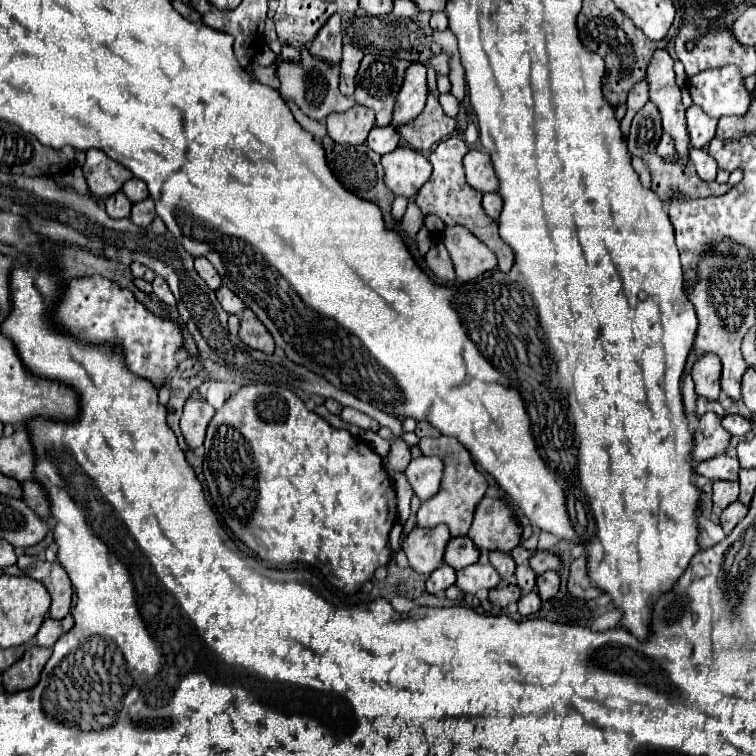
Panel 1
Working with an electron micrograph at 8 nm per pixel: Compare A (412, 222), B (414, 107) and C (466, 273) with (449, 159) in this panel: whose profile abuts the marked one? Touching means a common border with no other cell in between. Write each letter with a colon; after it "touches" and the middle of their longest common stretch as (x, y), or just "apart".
A: touches (419, 208)
B: apart
C: touches (479, 240)

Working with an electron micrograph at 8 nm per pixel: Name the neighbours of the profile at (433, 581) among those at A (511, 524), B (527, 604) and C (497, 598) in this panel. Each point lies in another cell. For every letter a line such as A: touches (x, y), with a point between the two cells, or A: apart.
A: apart
B: apart
C: apart

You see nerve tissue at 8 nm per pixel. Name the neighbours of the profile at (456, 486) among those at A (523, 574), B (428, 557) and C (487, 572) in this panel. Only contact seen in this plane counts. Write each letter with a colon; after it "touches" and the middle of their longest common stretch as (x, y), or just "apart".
A: apart
B: touches (435, 526)
C: apart

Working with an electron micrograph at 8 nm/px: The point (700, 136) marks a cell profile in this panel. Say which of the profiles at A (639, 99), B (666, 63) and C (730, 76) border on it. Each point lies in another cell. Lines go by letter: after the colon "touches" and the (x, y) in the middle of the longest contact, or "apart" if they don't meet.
A: apart
B: touches (686, 128)
C: touches (705, 111)

